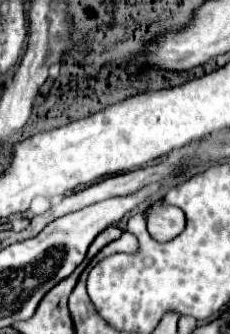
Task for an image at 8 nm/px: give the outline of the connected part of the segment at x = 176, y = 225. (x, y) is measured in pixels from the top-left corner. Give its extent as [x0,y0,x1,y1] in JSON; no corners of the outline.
[148,202,186,242]

